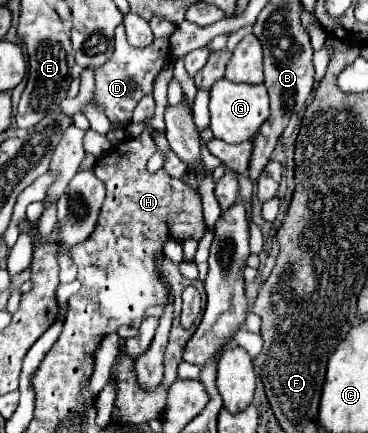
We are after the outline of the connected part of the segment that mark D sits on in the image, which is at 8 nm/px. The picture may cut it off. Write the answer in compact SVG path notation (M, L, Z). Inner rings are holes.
M155 38L145 48L133 48L127 40L117 42L117 56L111 56L103 66L95 68L93 102L107 114L111 124L125 124L139 100L153 92L153 82L169 58L169 38Z

